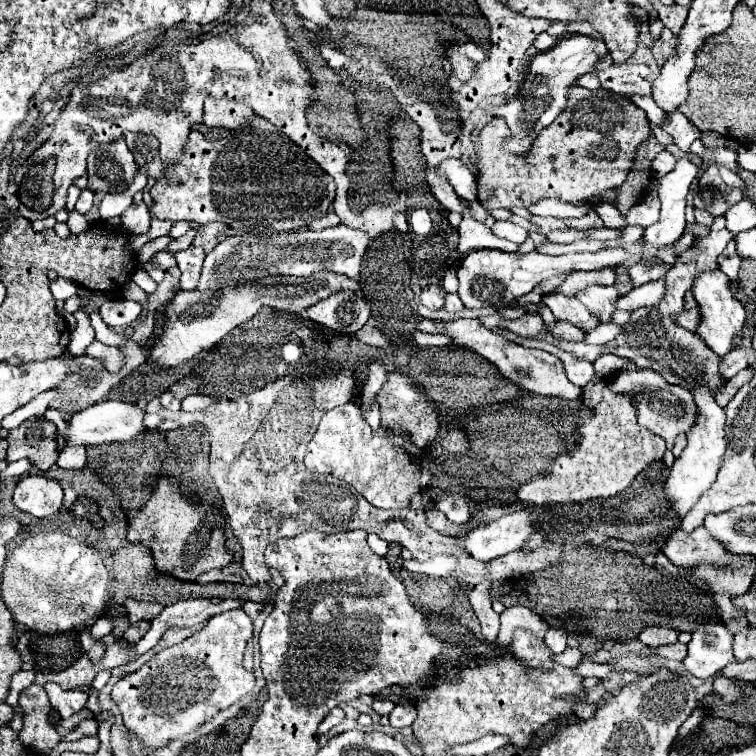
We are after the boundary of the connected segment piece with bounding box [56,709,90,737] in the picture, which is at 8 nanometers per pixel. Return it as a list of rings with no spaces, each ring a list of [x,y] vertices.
[[[82,709],[82,711],[78,711],[78,713],[74,713],[70,719],[58,719],[56,721],[56,731],[58,731],[58,735],[66,735],[68,731],[72,731],[82,719],[88,719],[90,717],[90,711],[88,709]]]

